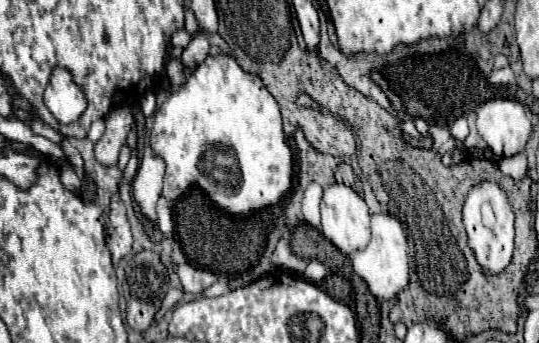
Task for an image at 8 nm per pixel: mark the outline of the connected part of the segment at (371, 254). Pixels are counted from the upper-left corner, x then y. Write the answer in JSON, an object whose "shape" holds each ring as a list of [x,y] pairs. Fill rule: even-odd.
{"shape":[[[388,213],[372,215],[372,239],[366,249],[352,255],[352,267],[354,273],[366,281],[370,293],[376,299],[394,299],[408,285],[408,243],[400,221]]]}

